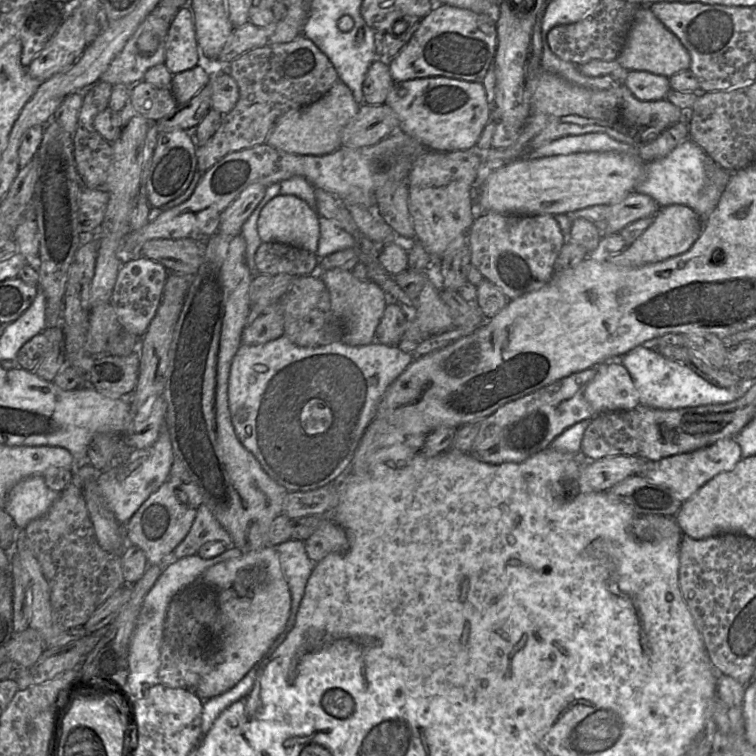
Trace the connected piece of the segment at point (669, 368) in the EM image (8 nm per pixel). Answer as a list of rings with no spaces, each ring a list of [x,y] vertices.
[[[637,346],[618,361],[626,367],[638,391],[640,405],[657,409],[680,409],[698,407],[709,404],[723,404],[732,402],[745,394],[749,386],[739,382],[731,388],[715,386],[690,368],[665,358],[646,346]]]

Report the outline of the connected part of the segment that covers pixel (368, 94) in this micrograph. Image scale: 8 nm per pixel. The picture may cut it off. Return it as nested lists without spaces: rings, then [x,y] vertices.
[[[376,58],[371,63],[363,81],[363,103],[369,105],[385,104],[394,83],[388,65]]]

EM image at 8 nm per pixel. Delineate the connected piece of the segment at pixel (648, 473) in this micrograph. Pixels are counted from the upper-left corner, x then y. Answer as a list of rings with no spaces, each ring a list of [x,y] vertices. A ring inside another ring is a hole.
[[[734,437],[688,453],[677,454],[658,461],[644,461],[639,474],[648,481],[669,489],[681,502],[690,499],[704,484],[720,473],[730,471],[742,458],[740,445]]]

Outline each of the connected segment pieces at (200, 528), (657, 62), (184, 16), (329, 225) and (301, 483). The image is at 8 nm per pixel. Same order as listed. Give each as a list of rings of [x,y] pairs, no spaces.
[[[202,503],[196,508],[196,516],[186,537],[173,551],[173,559],[196,555],[207,542],[221,541],[226,546],[232,545],[229,533],[221,526],[209,507]]]
[[[649,5],[637,9],[626,43],[615,59],[628,71],[645,71],[670,78],[676,73],[689,70],[691,57],[680,40],[654,15]]]
[[[183,6],[173,17],[167,33],[164,64],[175,75],[197,66],[198,56],[193,14]]]
[[[319,216],[319,241],[316,255],[322,259],[337,251],[356,247],[355,239],[334,221]]]
[[[281,336],[261,345],[242,344],[231,362],[228,380],[228,406],[235,434],[241,444],[256,458],[263,470],[287,492],[305,492],[337,482],[348,471],[362,435],[374,418],[387,388],[412,361],[412,353],[404,352],[397,346],[378,343],[376,340],[362,346],[349,346],[343,342],[334,342],[322,346],[301,347],[292,343],[286,336]]]

